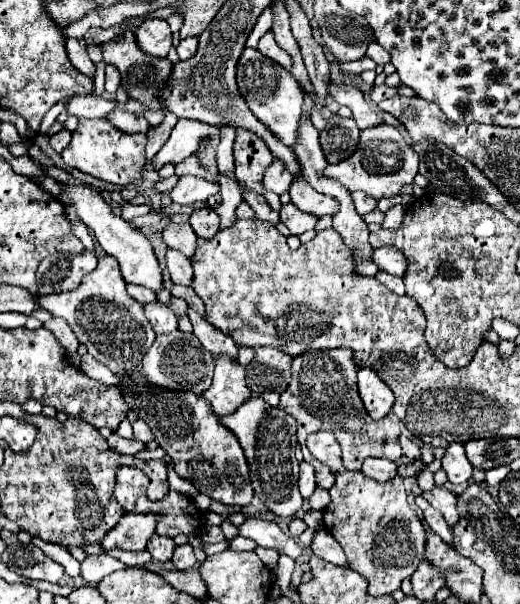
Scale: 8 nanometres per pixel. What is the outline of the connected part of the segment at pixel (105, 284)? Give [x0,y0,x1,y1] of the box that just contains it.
[38,257,156,373]

